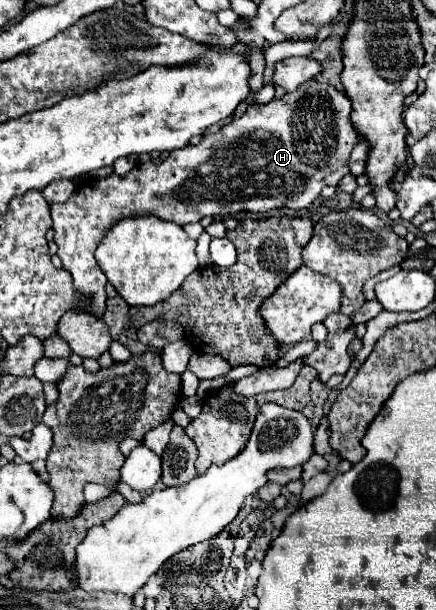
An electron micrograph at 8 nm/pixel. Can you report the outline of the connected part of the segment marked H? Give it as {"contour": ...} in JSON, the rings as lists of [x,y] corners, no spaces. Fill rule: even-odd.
{"contour":[[[311,79],[303,83],[299,91],[285,93],[269,103],[251,105],[239,119],[231,121],[231,125],[225,125],[217,133],[205,135],[199,145],[187,145],[185,149],[169,153],[169,157],[157,165],[153,161],[139,163],[123,177],[111,173],[109,177],[97,177],[91,183],[81,185],[65,203],[51,203],[55,243],[59,247],[57,255],[63,263],[63,269],[71,273],[77,295],[87,301],[71,309],[87,311],[97,319],[105,313],[107,277],[99,265],[95,265],[93,253],[107,231],[121,219],[155,215],[165,221],[187,225],[197,223],[203,217],[233,215],[241,211],[263,213],[277,207],[307,209],[319,197],[325,185],[337,185],[349,173],[347,161],[357,141],[359,135],[351,125],[351,101],[333,85]]]}

